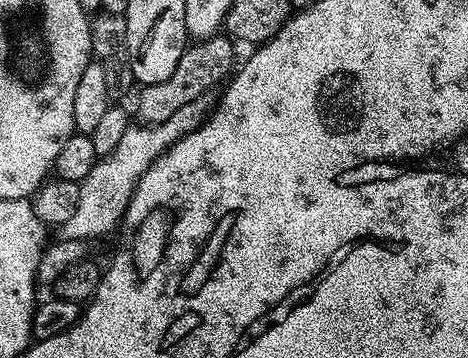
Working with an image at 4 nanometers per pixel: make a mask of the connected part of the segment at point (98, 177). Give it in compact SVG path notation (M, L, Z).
M194 103L183 107L175 111L171 119L161 121L158 125L130 124L123 139L119 139L115 151L111 151L111 155L100 158L97 165L91 167L91 171L79 182L81 187L79 207L75 207L75 215L71 215L71 219L67 219L67 223L59 227L60 240L85 241L87 237L85 233L109 233L116 225L118 228L131 203L139 179L149 170L156 157L161 156L186 133L199 128L207 113L207 109L203 106L204 104Z

